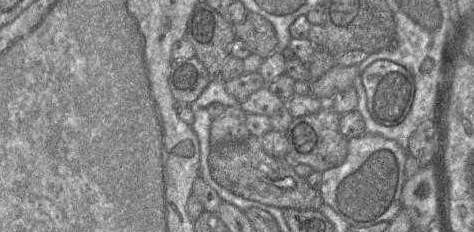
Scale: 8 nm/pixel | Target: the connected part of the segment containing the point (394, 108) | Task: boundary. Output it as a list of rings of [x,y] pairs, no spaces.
[[[377,60],[361,73],[361,78],[372,119],[384,126],[395,126],[401,123],[410,111],[415,93],[411,73],[390,60]]]

